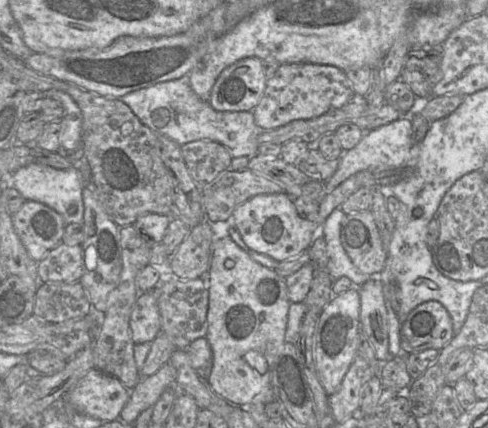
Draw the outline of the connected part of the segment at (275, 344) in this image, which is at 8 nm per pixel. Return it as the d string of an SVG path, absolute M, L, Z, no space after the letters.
M229 234L213 242L210 267L206 275L209 291L207 333L212 350L212 362L207 381L213 392L225 401L238 406L249 406L263 390L270 389L271 368L280 347L286 342L285 332L290 306L286 279L275 270L254 261Z

